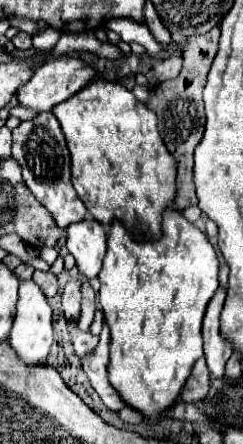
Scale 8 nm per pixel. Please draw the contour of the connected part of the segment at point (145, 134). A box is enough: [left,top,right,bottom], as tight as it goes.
[52,78,176,238]

